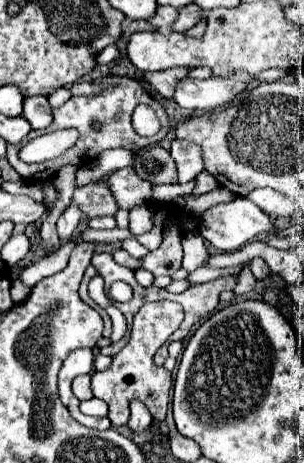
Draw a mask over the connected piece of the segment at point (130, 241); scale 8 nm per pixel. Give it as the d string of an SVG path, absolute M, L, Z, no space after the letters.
M127 238L127 240L123 240L123 242L121 242L121 248L129 252L131 256L135 256L135 258L143 258L143 256L149 252L149 250L147 250L145 246L141 246L135 238Z

